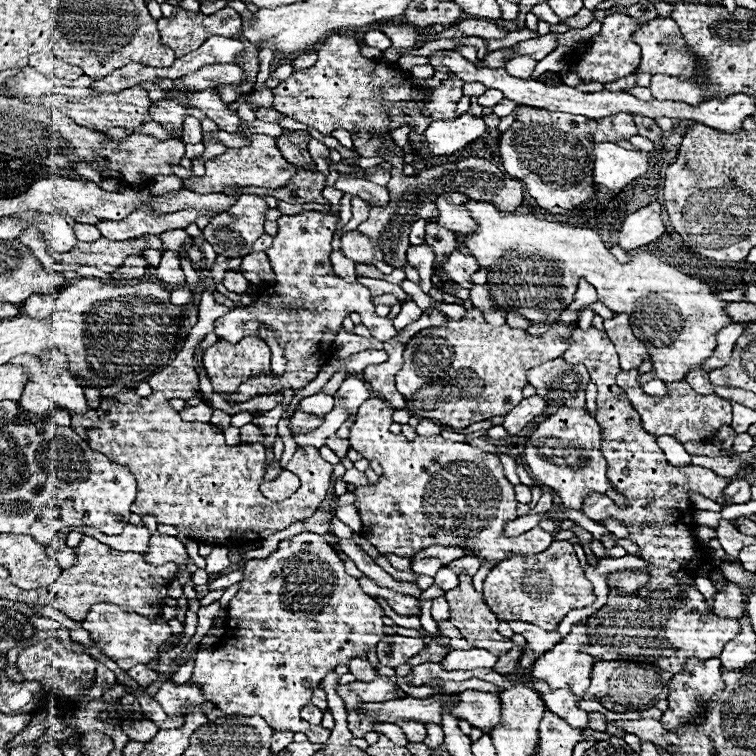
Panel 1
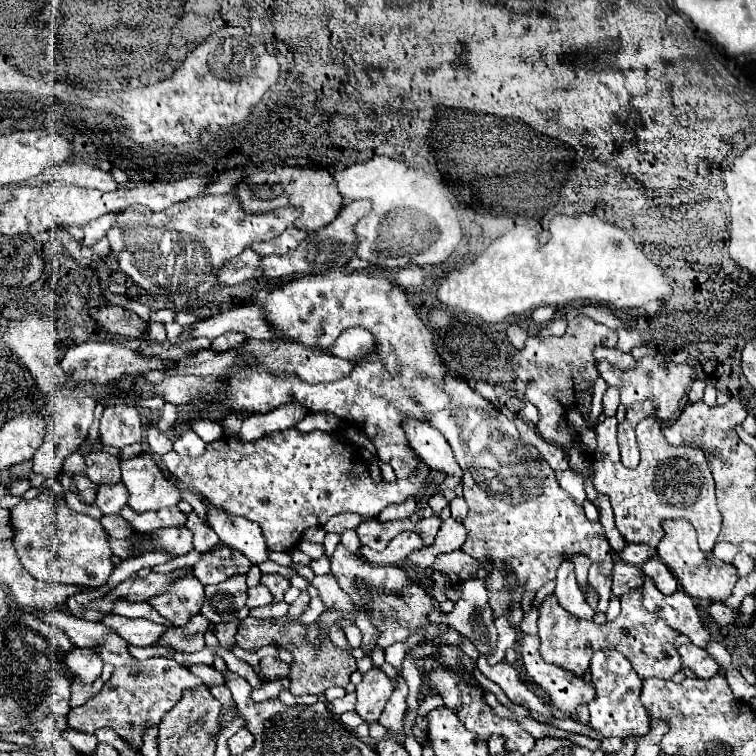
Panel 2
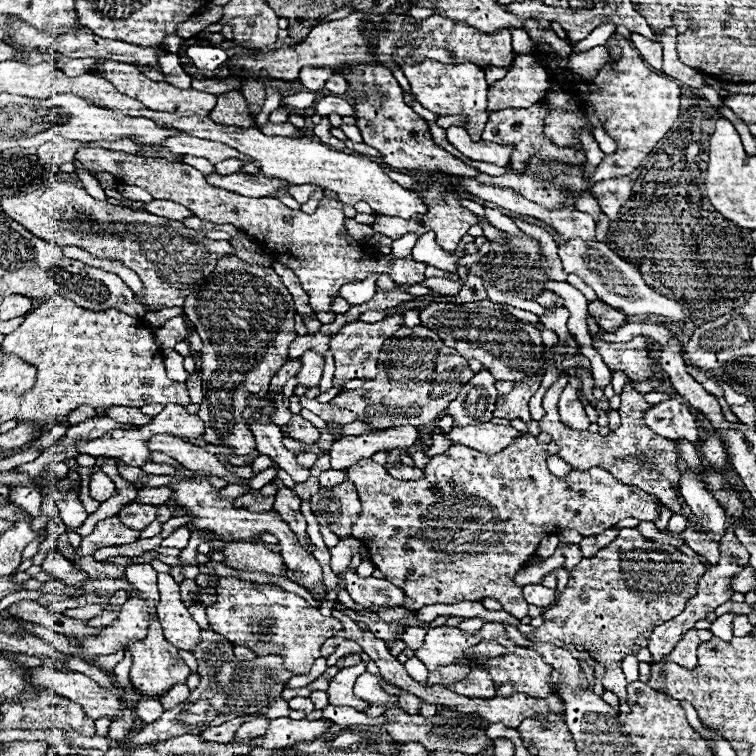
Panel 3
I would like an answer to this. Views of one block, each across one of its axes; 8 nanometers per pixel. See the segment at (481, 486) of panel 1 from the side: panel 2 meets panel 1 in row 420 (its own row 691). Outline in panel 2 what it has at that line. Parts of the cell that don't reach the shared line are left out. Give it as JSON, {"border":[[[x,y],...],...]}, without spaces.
{"border":[[[372,668],[364,674],[362,682],[356,684],[356,712],[364,718],[364,722],[374,722],[390,696],[390,678],[380,668]]]}

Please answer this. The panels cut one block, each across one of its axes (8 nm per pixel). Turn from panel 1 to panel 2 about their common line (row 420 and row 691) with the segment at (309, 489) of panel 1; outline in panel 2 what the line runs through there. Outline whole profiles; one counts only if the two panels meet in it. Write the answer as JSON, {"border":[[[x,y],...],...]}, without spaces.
{"border":[[[156,656],[138,662],[136,668],[116,668],[96,696],[92,696],[86,704],[70,710],[68,724],[74,730],[86,734],[94,734],[98,728],[112,728],[132,748],[140,748],[144,730],[148,726],[158,726],[162,716],[182,700],[184,690],[198,690],[200,686],[204,686],[202,678],[190,672],[182,672],[182,666],[170,658]]]}

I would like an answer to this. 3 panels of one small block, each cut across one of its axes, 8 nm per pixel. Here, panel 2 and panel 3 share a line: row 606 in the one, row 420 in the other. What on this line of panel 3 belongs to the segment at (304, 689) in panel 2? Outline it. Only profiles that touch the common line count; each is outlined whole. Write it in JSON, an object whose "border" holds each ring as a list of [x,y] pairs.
{"border":[[[300,414],[291,417],[288,432],[290,432],[290,438],[294,438],[294,440],[298,440],[298,442],[304,442],[304,444],[314,444],[314,442],[318,442],[318,438],[320,438],[320,430],[314,428],[314,426]]]}

